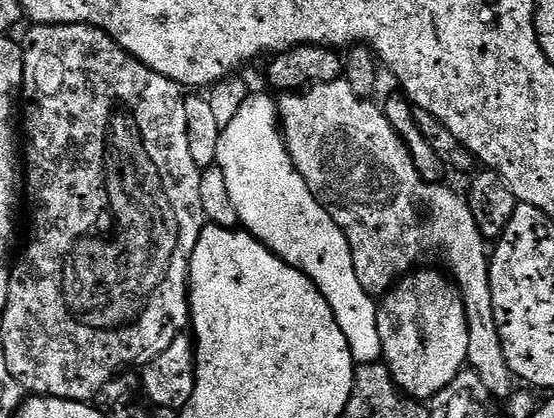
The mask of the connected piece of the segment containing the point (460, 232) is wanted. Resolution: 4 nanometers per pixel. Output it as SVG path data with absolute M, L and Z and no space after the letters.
M344 78L336 79L334 83L314 83L312 87L304 91L282 94L279 99L279 126L281 134L285 136L285 147L289 151L289 156L295 165L295 169L299 169L299 173L303 177L303 181L307 181L311 193L323 204L327 209L327 213L335 221L335 225L339 225L339 229L347 237L349 248L351 249L351 257L355 261L355 277L359 277L359 285L363 285L363 289L367 289L369 295L381 297L393 284L398 283L404 275L409 274L414 268L425 269L430 265L440 265L446 272L451 273L453 282L457 284L461 291L461 296L465 302L465 312L469 318L470 352L485 351L485 359L474 358L471 363L471 369L477 374L479 381L483 381L483 386L487 388L487 393L491 393L494 399L498 401L508 400L515 390L515 376L512 369L507 365L507 357L503 353L499 329L495 325L495 313L493 312L493 302L491 301L491 281L489 280L491 255L487 250L487 241L479 233L479 225L475 225L475 217L471 217L468 198L464 194L456 195L451 188L445 187L446 185L441 183L425 183L423 177L419 177L419 169L415 169L415 161L411 157L407 145L399 137L399 133L395 133L391 121L387 121L384 110L378 104L376 107L373 101L369 99L359 98L355 91L351 89L351 85L345 83Z

